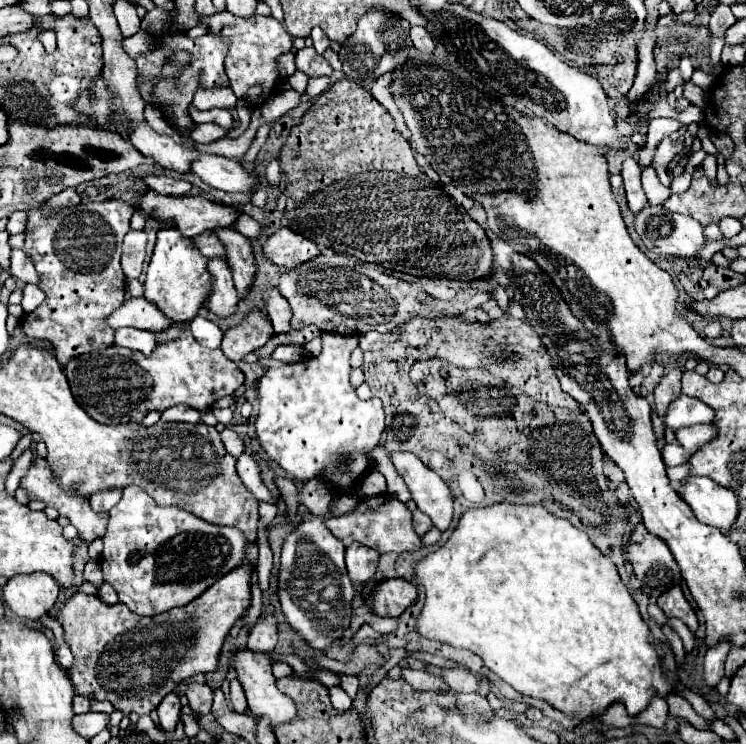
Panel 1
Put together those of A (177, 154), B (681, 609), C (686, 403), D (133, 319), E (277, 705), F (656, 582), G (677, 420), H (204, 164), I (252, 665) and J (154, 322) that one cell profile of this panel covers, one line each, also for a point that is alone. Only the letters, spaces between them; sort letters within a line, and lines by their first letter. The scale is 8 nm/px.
A
B
C G
D J
E I
F
H

